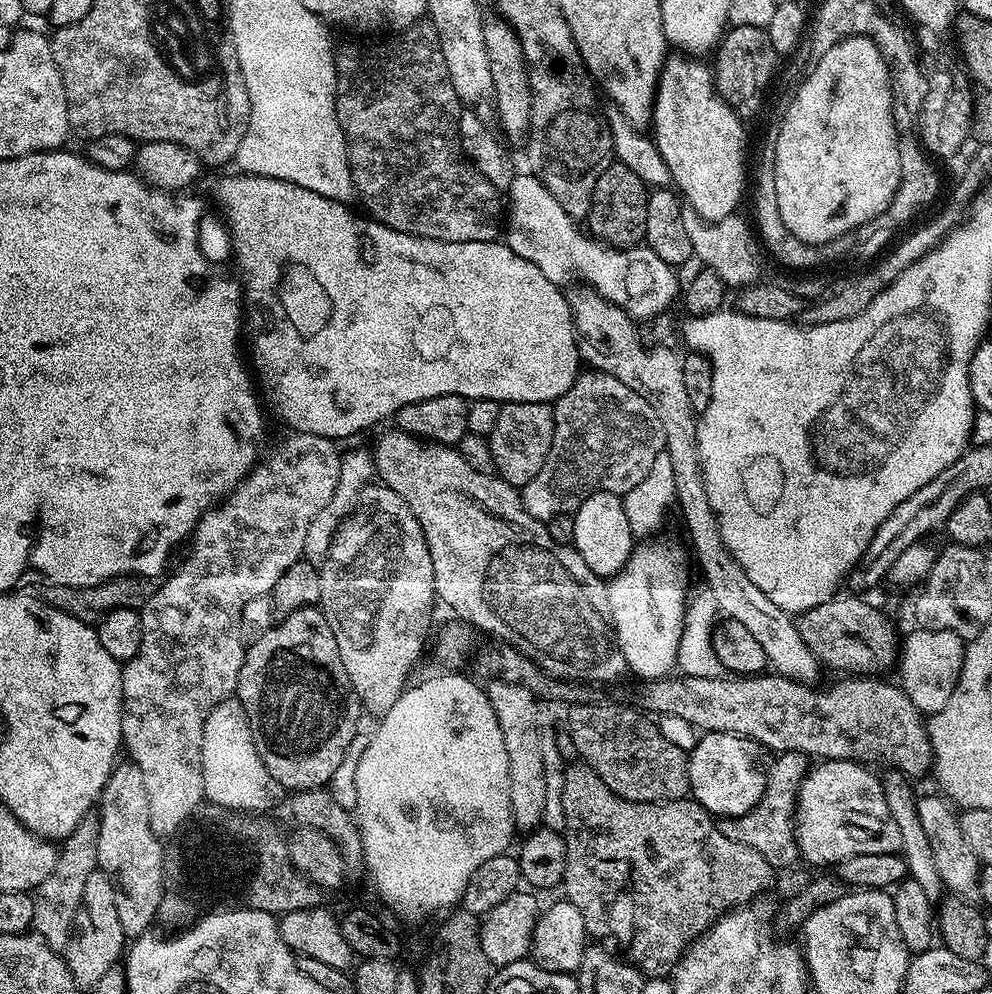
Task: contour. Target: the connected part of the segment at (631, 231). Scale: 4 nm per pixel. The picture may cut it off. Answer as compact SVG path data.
M619 162L609 164L606 170L600 172L598 182L594 182L590 210L586 217L587 231L595 239L599 240L600 243L609 244L611 248L637 247L644 240L644 231L646 230L646 202L648 201L649 191L649 185L644 184L642 178L638 178L638 174L634 174L634 170L630 170L625 164Z

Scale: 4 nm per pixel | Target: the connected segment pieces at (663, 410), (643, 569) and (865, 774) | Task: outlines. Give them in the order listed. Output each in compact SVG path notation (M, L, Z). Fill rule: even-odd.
M576 286L573 292L567 293L568 305L572 311L572 321L576 327L576 345L580 347L580 358L585 365L591 366L595 371L605 372L614 378L618 378L628 387L629 393L641 396L645 400L647 407L654 414L658 414L658 422L662 422L662 434L664 435L664 451L670 456L670 463L673 466L674 486L676 487L675 507L680 507L680 516L684 519L684 528L688 531L688 536L692 539L692 552L696 555L696 560L700 563L699 574L702 580L710 586L711 592L715 595L715 601L719 611L725 617L734 622L742 622L746 630L750 630L750 635L766 650L766 658L769 665L779 675L788 677L801 684L811 685L812 680L822 671L822 665L812 651L802 642L802 638L796 629L796 623L789 613L783 612L742 570L738 561L728 553L728 548L724 544L724 539L720 533L720 527L716 522L716 512L710 506L710 500L706 494L704 486L704 476L700 471L700 451L696 442L696 425L698 423L697 413L693 412L690 406L690 398L686 394L686 385L682 382L682 359L675 356L668 346L649 346L640 341L642 332L638 329L637 321L626 315L616 304L611 304L606 298L602 298L597 292L593 292L591 287Z
M644 544L633 547L623 568L607 581L608 610L614 640L624 656L625 665L642 674L644 680L659 680L662 674L677 667L676 647L679 644L681 616L684 613L684 598L688 572L684 569L684 560L672 544Z
M825 760L809 767L796 795L796 850L808 864L835 866L858 854L900 852L898 822L886 806L881 777L855 760Z

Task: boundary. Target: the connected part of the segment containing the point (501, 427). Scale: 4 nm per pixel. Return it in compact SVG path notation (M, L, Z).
M518 402L517 404L505 403L498 414L498 422L494 422L492 435L487 437L489 448L493 454L493 466L500 479L513 486L528 484L542 470L544 459L554 447L556 434L556 417L552 404L539 404L538 402Z

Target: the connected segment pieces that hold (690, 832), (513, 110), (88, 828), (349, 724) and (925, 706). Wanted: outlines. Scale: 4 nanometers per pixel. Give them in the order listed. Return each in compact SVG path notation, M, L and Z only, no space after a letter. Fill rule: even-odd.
M583 762L569 763L564 769L564 781L562 782L562 814L564 815L564 831L562 833L566 842L566 870L562 892L566 899L574 906L578 906L578 914L582 914L582 922L586 926L589 937L612 935L622 947L625 948L627 959L640 969L648 978L664 978L671 973L673 966L679 962L680 956L688 948L688 945L702 935L706 929L733 908L739 908L741 904L750 904L757 899L772 884L774 869L768 864L762 854L756 850L750 850L748 846L742 846L740 842L734 842L726 838L719 830L717 821L691 798L682 800L665 800L659 804L639 804L633 800L623 800L618 794L614 794L590 770Z
M502 18L489 19L484 25L486 38L486 54L492 63L490 75L494 78L494 109L500 119L499 131L506 137L509 145L523 145L528 138L530 114L532 113L532 91L528 69L524 63L522 42L516 30ZM508 135L508 136L507 136Z
M95 811L88 812L82 822L59 845L54 870L50 870L46 882L34 889L34 918L32 928L58 953L63 953L72 937L72 924L78 914L78 906L82 902L82 890L90 874L98 870L98 830L100 817Z
M319 607L300 608L290 613L247 645L235 695L246 710L248 725L266 770L274 774L284 789L304 792L307 788L331 785L338 766L349 755L351 748L348 747L356 736L362 705L342 666L334 630L330 630Z
M913 627L908 637L903 637L898 648L898 683L921 714L942 710L950 702L950 694L960 677L964 661L965 641L950 630L926 630Z

